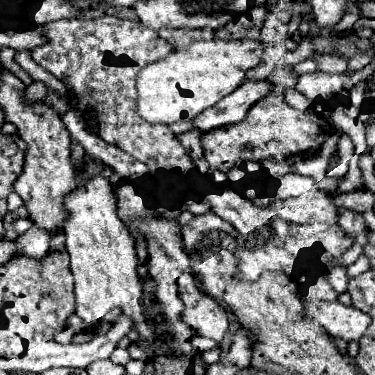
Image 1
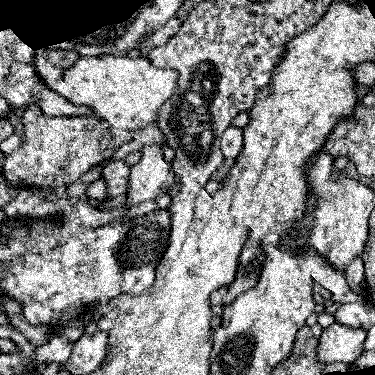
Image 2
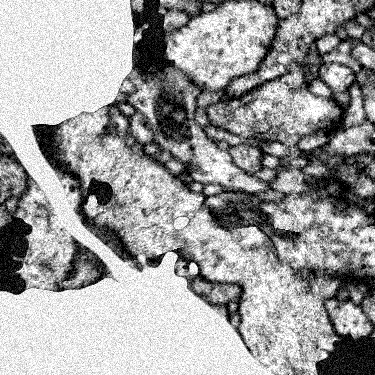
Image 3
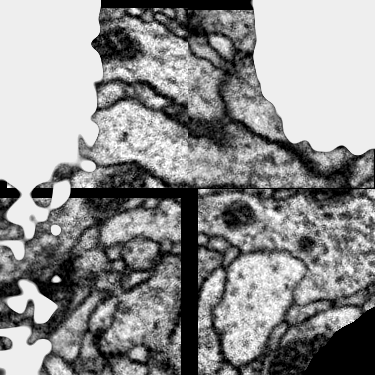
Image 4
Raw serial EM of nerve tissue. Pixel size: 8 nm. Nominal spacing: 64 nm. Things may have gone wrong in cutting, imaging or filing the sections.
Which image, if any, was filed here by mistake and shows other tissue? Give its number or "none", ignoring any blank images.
none

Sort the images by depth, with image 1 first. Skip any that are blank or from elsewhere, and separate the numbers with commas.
1, 4, 3, 2

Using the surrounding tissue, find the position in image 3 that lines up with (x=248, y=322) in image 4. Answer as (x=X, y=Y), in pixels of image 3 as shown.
(x=236, y=34)

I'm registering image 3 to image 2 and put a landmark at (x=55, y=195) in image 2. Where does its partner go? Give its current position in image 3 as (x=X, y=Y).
(x=300, y=155)

